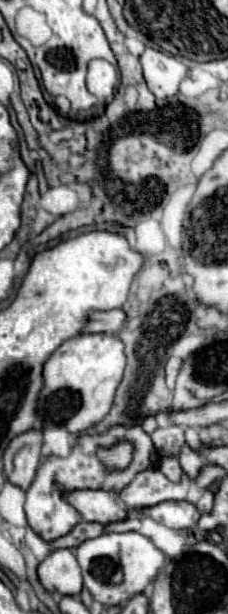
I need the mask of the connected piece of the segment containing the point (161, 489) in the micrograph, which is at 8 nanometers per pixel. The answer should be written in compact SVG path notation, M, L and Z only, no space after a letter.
M153 468L139 472L135 480L121 490L119 496L127 506L139 510L165 500L185 500L189 486L191 486L191 478L187 474L183 474L179 482L171 482L157 468Z

